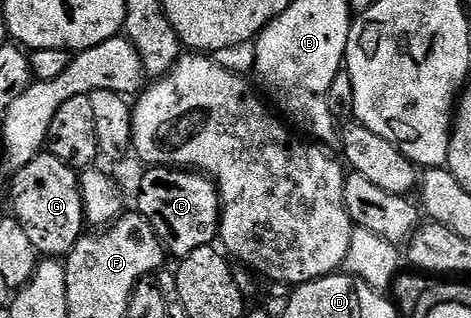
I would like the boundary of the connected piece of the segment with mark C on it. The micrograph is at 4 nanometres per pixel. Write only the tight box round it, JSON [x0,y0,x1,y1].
[136,166,221,259]

